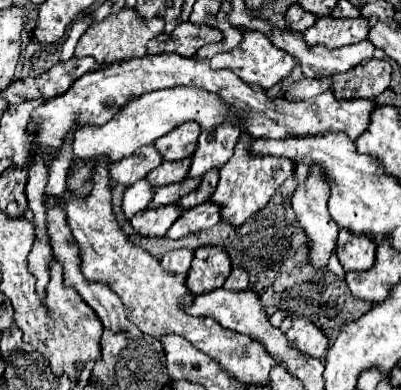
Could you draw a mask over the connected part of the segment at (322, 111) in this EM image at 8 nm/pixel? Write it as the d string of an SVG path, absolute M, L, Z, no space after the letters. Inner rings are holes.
M158 54L158 56L144 56L144 58L130 58L124 62L114 62L110 66L104 66L100 70L88 72L84 76L80 76L64 94L44 100L42 106L38 106L34 110L34 116L30 120L30 136L32 142L36 144L36 150L32 154L32 160L28 164L28 184L26 184L26 198L28 198L28 208L34 212L34 226L36 226L36 244L30 252L30 272L36 276L36 294L42 298L42 304L46 300L46 284L50 282L50 264L54 260L54 252L50 248L50 236L48 236L48 228L46 228L46 206L44 206L44 190L46 190L46 152L58 152L58 148L62 148L62 140L64 136L72 130L72 126L82 128L82 124L106 124L108 120L112 120L118 110L128 104L132 98L138 98L146 92L154 92L160 88L170 88L170 86L200 86L206 88L210 92L218 92L222 96L222 100L226 100L226 104L234 106L238 116L242 116L244 120L244 128L254 136L264 136L264 138L288 138L288 136L316 136L316 134L326 134L326 132L344 132L348 134L350 140L356 140L370 124L370 112L374 112L376 102L374 100L334 100L332 92L324 92L316 98L310 100L298 100L298 102L288 102L286 98L268 98L264 94L262 88L258 88L258 84L246 84L244 80L240 80L234 72L228 70L214 70L210 68L208 60L196 60L196 58L186 58L186 56L178 56L178 54Z

